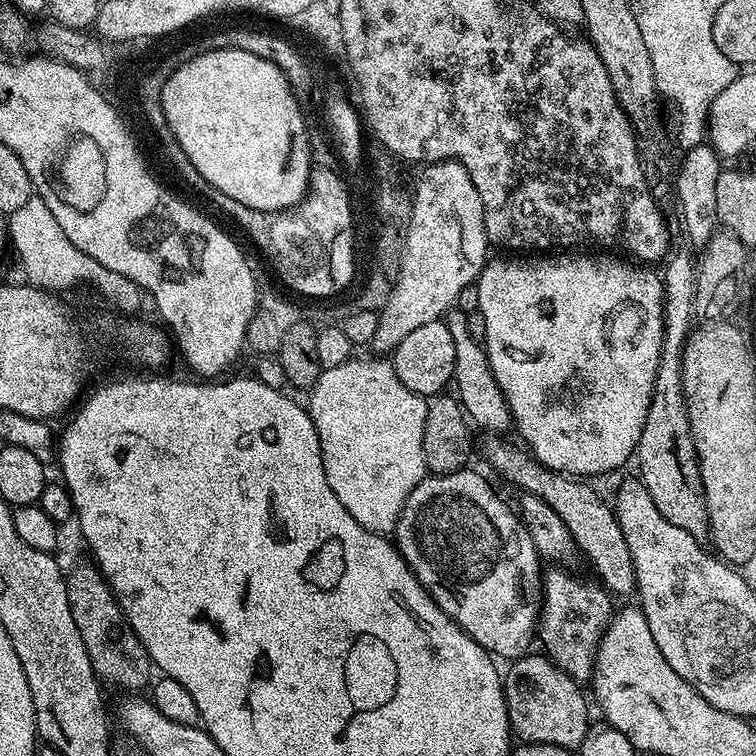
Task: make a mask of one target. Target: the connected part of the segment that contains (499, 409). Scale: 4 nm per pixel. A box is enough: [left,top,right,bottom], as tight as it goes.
[446,307,513,434]

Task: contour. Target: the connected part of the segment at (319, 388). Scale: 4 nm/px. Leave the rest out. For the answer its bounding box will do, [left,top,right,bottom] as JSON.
[306,358,429,534]

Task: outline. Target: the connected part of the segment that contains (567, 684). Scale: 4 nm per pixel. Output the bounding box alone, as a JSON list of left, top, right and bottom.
[503,654,590,750]

